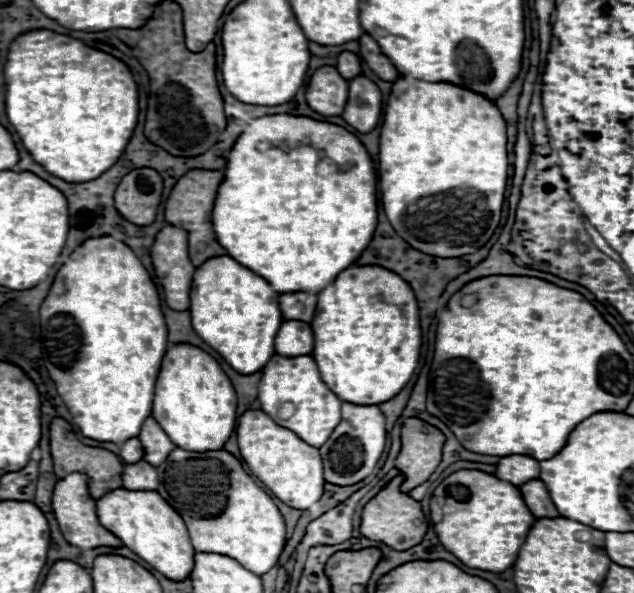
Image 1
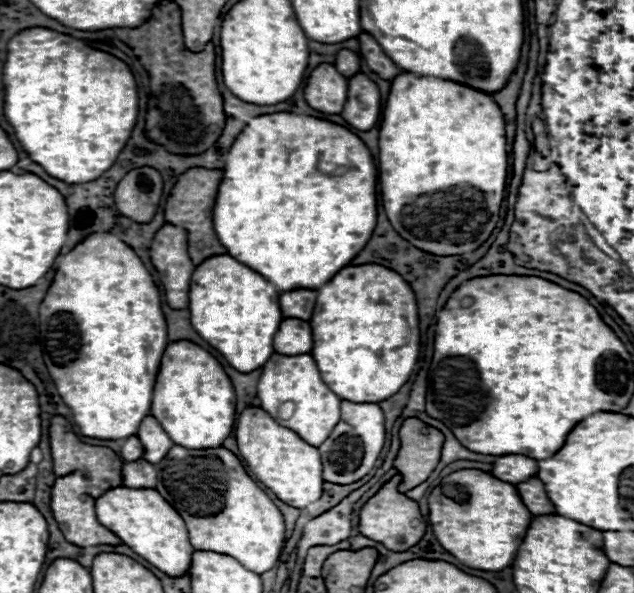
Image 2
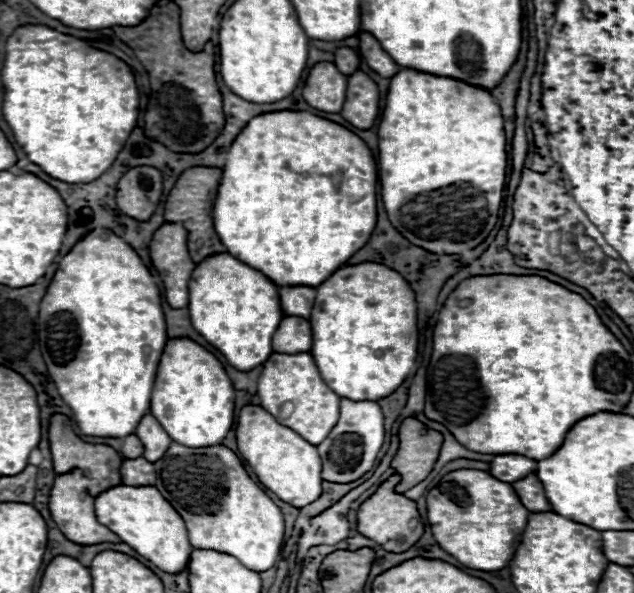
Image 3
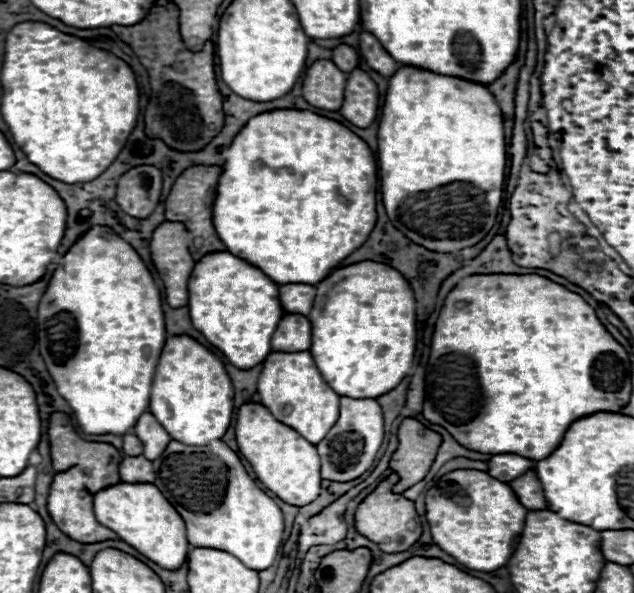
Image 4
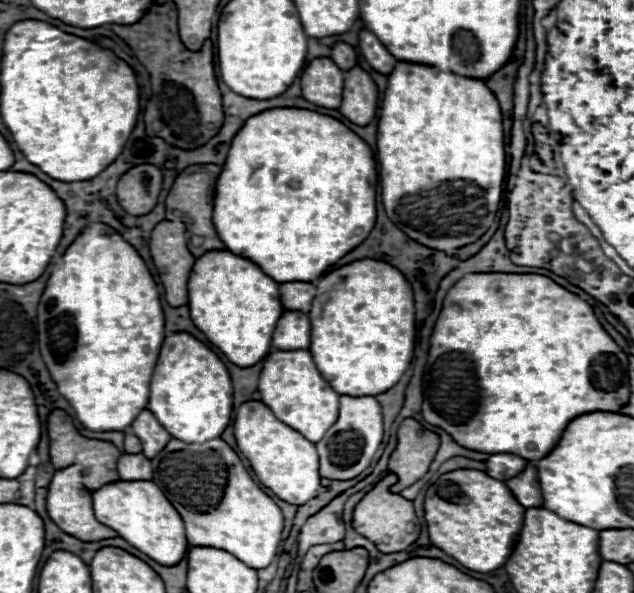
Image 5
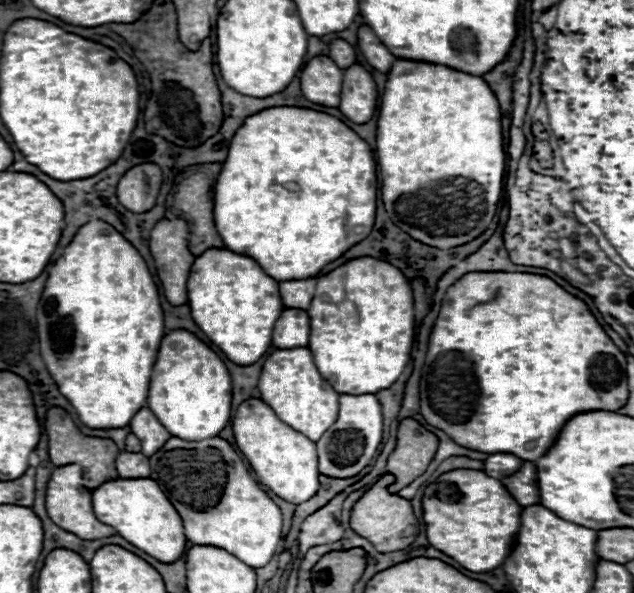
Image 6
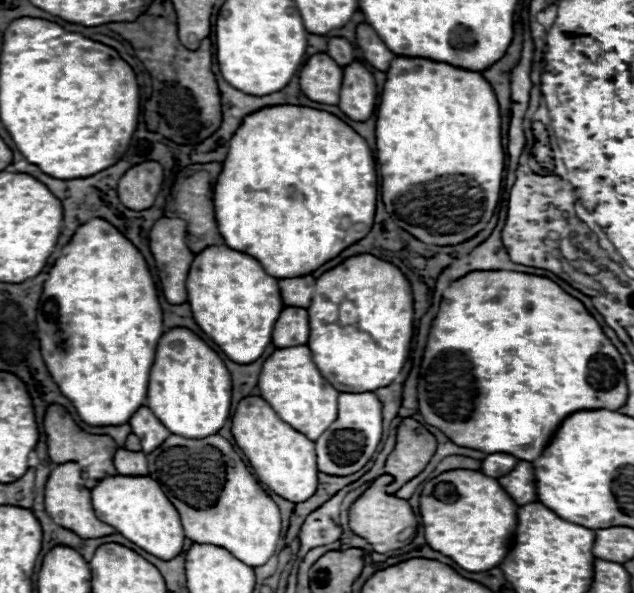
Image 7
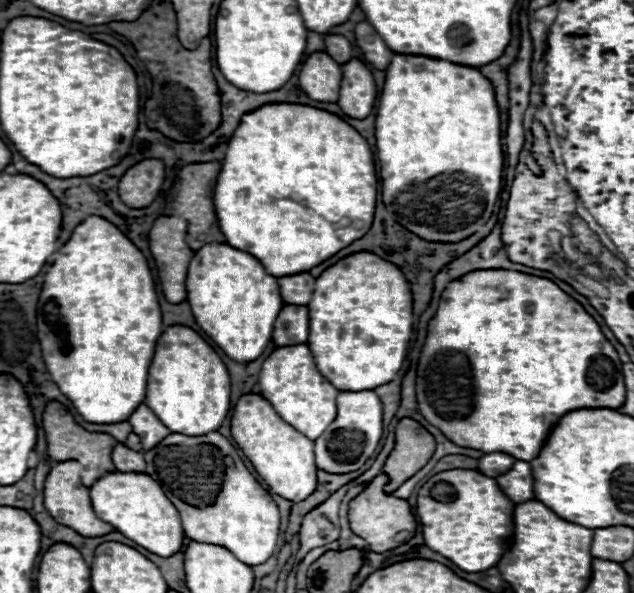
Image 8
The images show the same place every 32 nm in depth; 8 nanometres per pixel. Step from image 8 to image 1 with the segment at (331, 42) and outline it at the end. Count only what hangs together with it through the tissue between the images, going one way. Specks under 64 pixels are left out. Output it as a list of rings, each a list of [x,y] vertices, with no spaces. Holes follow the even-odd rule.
[[[342,52],[338,56],[338,64],[336,64],[336,70],[340,72],[342,78],[346,78],[348,82],[354,80],[356,76],[362,74],[362,68],[360,68],[360,58],[352,52]]]

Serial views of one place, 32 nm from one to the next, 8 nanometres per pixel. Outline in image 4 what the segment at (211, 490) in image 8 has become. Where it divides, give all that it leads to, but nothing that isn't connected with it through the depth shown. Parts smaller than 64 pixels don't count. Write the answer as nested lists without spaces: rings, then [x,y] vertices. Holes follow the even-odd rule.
[[[172,440],[166,452],[162,452],[162,456],[154,460],[152,464],[154,464],[154,474],[156,474],[154,484],[164,494],[164,498],[178,510],[178,514],[184,518],[188,542],[194,548],[214,548],[214,550],[228,552],[236,556],[246,568],[252,568],[256,572],[266,570],[274,564],[280,544],[282,544],[282,534],[284,534],[282,510],[274,504],[270,496],[266,496],[266,492],[262,492],[256,486],[256,482],[244,470],[244,464],[238,458],[238,454],[230,450],[222,440],[214,444],[206,444],[206,446],[186,446]]]

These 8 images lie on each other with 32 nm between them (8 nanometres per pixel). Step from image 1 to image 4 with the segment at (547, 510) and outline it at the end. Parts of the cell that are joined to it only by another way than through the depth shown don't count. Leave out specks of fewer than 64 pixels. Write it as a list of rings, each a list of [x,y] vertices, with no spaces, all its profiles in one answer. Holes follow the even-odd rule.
[[[534,470],[526,472],[524,476],[508,482],[510,488],[514,490],[514,494],[518,496],[520,504],[528,510],[546,510],[548,504],[546,504],[546,498],[544,498],[544,490],[542,490],[542,484],[536,476]]]

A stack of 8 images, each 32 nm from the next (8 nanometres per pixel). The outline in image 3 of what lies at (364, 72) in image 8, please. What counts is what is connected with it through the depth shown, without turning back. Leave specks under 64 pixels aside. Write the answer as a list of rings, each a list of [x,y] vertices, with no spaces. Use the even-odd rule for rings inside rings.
[[[354,72],[348,76],[346,88],[346,104],[342,108],[342,118],[360,130],[368,130],[380,112],[380,92],[376,82],[368,78],[364,72]]]

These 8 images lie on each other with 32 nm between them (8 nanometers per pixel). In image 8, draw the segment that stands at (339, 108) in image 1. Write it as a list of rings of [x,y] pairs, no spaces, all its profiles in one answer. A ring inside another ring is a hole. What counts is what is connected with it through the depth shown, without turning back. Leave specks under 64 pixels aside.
[[[314,52],[300,70],[300,88],[318,102],[338,102],[342,68],[326,52]]]

